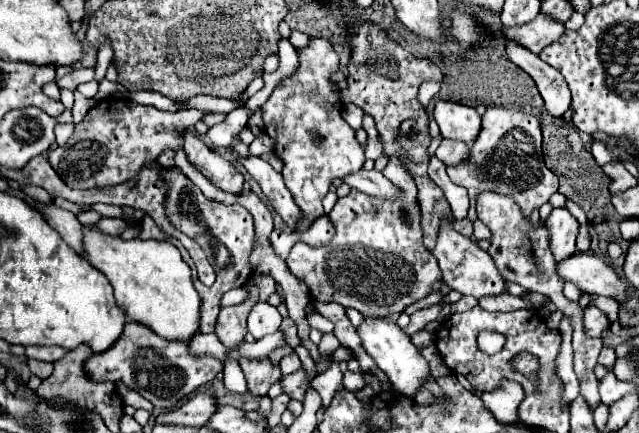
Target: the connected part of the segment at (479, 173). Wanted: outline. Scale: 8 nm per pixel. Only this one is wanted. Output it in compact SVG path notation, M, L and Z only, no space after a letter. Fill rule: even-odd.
M488 107L482 117L480 137L474 141L470 151L472 155L466 163L458 167L448 167L448 177L452 183L468 189L470 206L467 217L473 223L473 233L477 240L491 237L490 230L476 214L476 197L480 191L496 189L498 193L516 197L516 203L526 217L558 191L558 179L544 165L542 157L542 125L538 117L530 113L504 107Z

